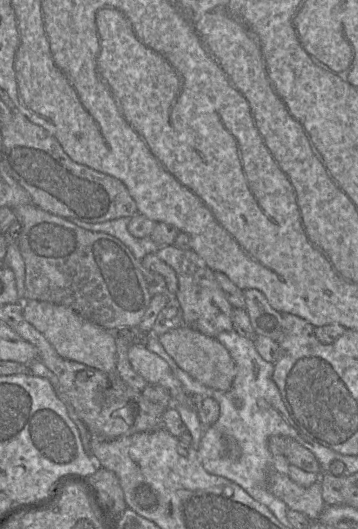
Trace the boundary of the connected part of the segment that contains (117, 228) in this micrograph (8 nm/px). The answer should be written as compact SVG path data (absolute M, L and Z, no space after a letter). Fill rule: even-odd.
M68 218L68 220L85 230L91 232L102 232L116 237L132 251L139 261L142 261L147 255L147 251L141 244L140 239L135 238L128 231L130 218L120 218L96 224L85 223L76 218Z

